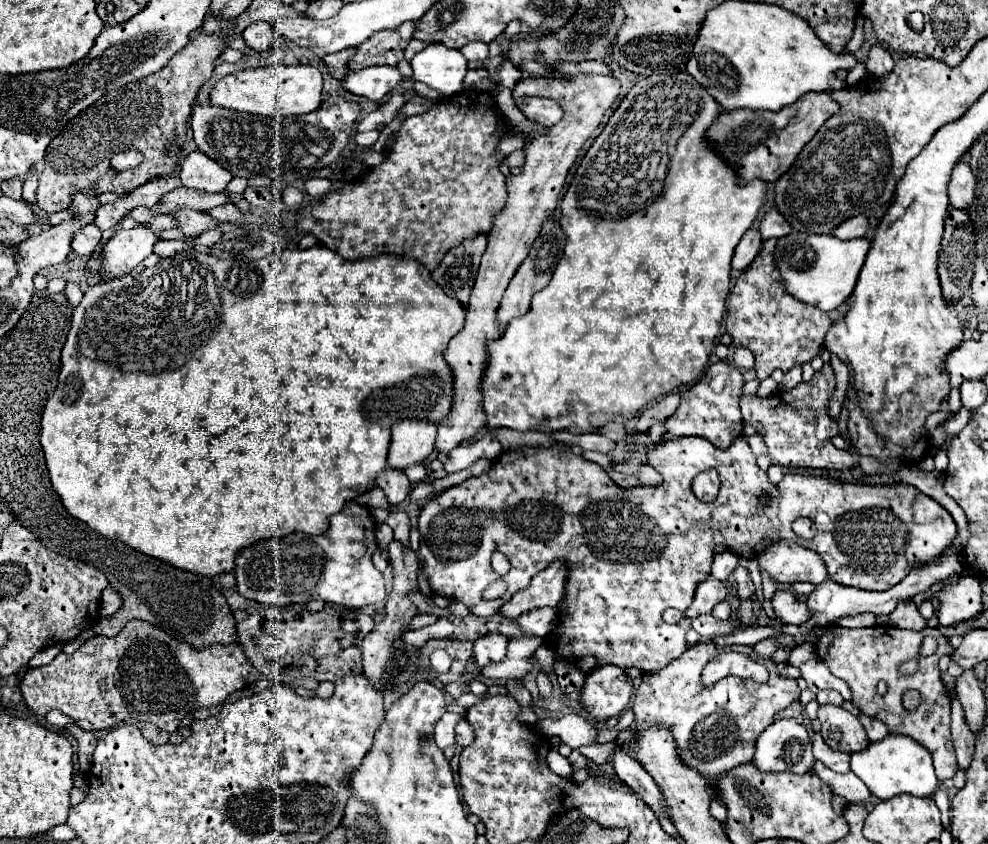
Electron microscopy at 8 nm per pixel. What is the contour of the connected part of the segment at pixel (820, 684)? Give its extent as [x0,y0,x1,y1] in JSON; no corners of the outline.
[800,659,852,701]

